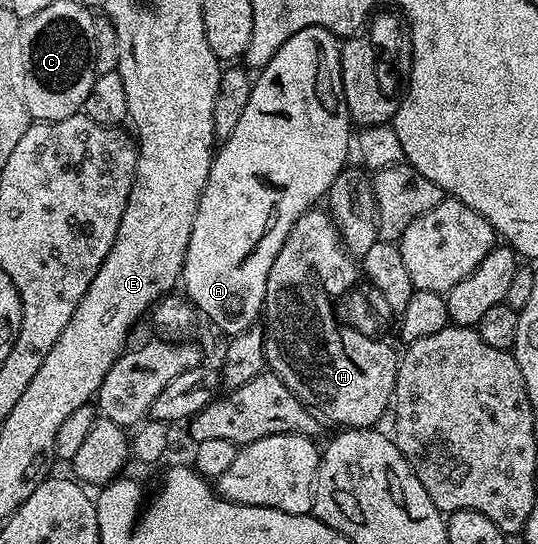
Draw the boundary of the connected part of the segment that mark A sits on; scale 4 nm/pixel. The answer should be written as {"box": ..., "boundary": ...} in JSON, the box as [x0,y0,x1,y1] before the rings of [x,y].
{"box":[182,28,354,337],"boundary":[[[303,28],[298,30],[298,34],[286,38],[286,42],[278,46],[278,50],[272,55],[268,65],[259,69],[258,75],[253,79],[250,102],[246,102],[246,110],[242,110],[242,118],[238,118],[238,126],[234,126],[234,134],[230,134],[227,140],[215,149],[208,181],[198,202],[198,214],[194,218],[190,246],[186,250],[182,288],[185,288],[183,291],[197,313],[201,317],[209,316],[222,331],[228,332],[229,337],[248,330],[261,319],[266,294],[266,278],[270,274],[270,266],[274,266],[274,258],[278,258],[278,250],[282,250],[282,242],[286,242],[294,222],[298,222],[298,218],[302,218],[304,212],[315,209],[319,205],[316,204],[319,200],[321,203],[327,197],[334,178],[349,163],[348,148],[350,152],[350,145],[354,140],[354,125],[349,117],[346,98],[342,90],[340,50],[341,45],[337,37],[327,32],[325,28]]]}

